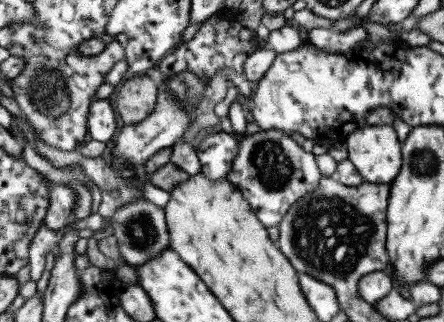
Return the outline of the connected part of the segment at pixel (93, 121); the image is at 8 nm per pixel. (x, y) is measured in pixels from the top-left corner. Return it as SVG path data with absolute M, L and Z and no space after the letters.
M108 99L91 102L87 116L87 128L92 139L107 143L115 138L116 114Z

